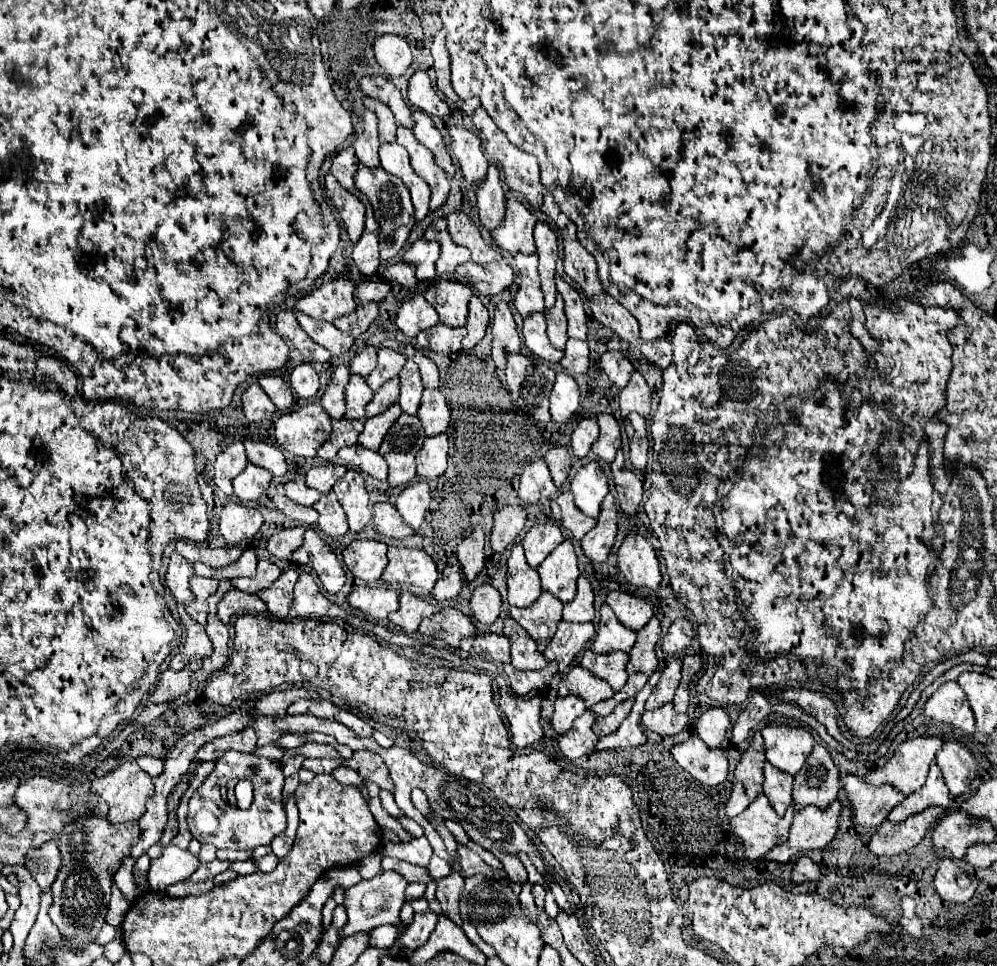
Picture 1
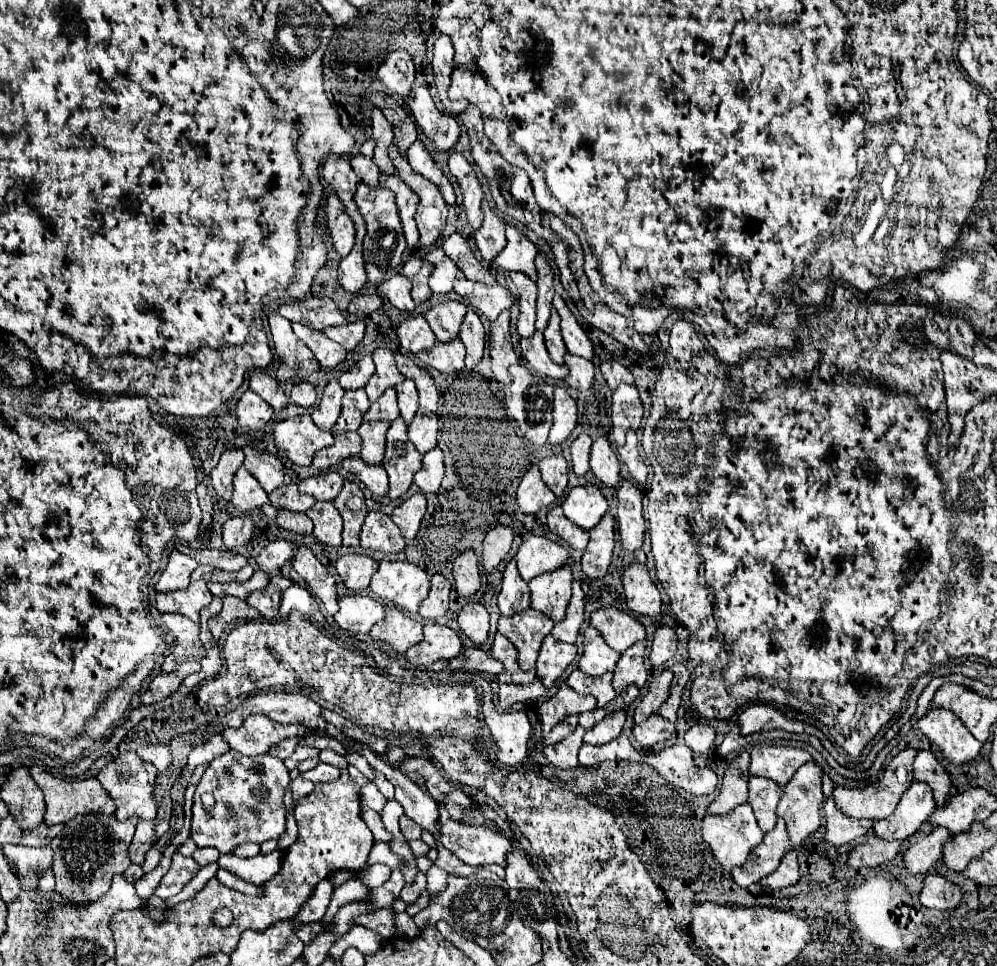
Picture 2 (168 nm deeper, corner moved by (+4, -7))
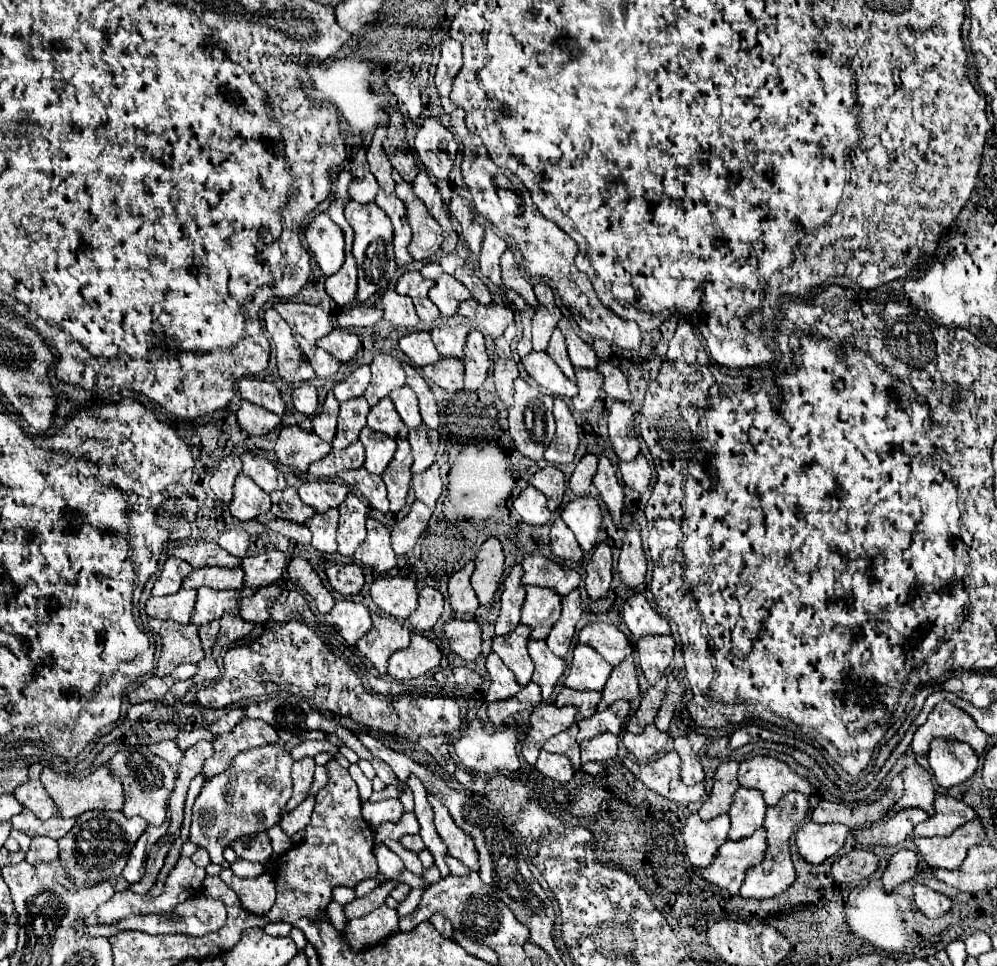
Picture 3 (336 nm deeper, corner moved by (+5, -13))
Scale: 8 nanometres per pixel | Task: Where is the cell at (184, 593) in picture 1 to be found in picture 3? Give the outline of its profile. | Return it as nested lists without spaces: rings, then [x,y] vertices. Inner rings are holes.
[[[168,558],[164,564],[162,574],[154,582],[152,596],[166,596],[166,594],[176,594],[182,586],[182,580],[192,572],[190,564],[178,558]]]

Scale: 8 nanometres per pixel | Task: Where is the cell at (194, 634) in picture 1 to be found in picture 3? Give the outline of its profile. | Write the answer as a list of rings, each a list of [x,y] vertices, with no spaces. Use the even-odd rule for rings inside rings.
[[[150,620],[150,626],[162,638],[162,644],[155,644],[155,667],[149,675],[156,676],[156,668],[158,669],[158,661],[162,654],[166,658],[170,658],[170,662],[174,666],[185,663],[197,666],[198,662],[202,660],[204,652],[202,652],[202,644],[198,638],[198,626],[196,624],[182,626],[174,620],[166,620],[166,622]]]

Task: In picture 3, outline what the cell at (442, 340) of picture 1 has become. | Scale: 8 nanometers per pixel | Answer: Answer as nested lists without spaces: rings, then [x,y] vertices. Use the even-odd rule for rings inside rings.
[[[440,356],[438,362],[424,366],[422,374],[424,374],[424,378],[432,380],[440,388],[444,388],[446,392],[458,392],[464,388],[464,382],[462,382],[464,364],[458,358],[454,360],[452,356]]]

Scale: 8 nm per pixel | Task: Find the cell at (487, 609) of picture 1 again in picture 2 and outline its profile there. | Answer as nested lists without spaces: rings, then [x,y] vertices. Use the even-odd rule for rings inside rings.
[[[469,602],[463,606],[459,614],[459,628],[461,632],[475,644],[481,646],[487,640],[487,630],[489,630],[489,614],[479,602]]]

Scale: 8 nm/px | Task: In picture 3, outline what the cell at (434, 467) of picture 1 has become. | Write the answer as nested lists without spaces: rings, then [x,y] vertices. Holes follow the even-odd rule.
[[[432,464],[428,470],[412,476],[412,488],[418,500],[422,500],[426,506],[434,508],[436,500],[442,494],[442,480],[438,472],[438,464]]]

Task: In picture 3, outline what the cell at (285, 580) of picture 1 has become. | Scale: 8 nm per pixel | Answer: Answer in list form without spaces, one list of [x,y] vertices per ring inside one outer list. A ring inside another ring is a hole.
[[[260,590],[254,596],[244,598],[240,602],[240,616],[250,622],[266,622],[270,618],[268,600],[264,598],[264,594]]]

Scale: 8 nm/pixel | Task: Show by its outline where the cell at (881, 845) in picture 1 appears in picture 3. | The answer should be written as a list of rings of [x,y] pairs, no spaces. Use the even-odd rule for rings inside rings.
[[[852,850],[846,856],[838,856],[832,864],[832,876],[840,884],[854,884],[876,872],[880,856],[872,850]]]

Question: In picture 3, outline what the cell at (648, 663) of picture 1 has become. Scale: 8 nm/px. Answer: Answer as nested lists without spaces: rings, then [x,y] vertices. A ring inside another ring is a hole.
[[[628,656],[624,662],[620,662],[618,666],[614,666],[610,680],[606,682],[604,690],[602,690],[602,702],[598,704],[598,710],[610,706],[612,702],[624,698],[624,700],[634,700],[640,690],[638,690],[638,678],[636,678],[636,666],[632,656]]]

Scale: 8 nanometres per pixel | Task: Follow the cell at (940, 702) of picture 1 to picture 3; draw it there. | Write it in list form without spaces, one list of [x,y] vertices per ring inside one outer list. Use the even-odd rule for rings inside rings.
[[[936,738],[930,744],[928,762],[940,786],[950,788],[968,780],[978,768],[978,756],[970,744],[950,738]]]

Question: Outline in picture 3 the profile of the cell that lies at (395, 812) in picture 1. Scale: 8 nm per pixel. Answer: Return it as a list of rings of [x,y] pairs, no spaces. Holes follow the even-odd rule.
[[[406,834],[400,838],[400,842],[402,842],[402,846],[408,846],[408,850],[412,850],[412,852],[424,850],[424,842],[418,834]]]

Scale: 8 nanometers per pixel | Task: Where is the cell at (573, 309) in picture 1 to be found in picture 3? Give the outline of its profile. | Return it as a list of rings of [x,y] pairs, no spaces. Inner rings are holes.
[[[560,318],[558,328],[562,330],[564,338],[566,338],[566,346],[568,346],[568,356],[570,362],[578,368],[596,368],[598,366],[598,356],[594,352],[594,348],[590,344],[586,344],[572,328],[568,318]]]

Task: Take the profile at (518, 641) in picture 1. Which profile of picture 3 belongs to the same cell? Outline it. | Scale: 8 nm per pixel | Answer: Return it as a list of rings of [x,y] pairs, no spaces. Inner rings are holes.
[[[494,652],[486,658],[486,668],[488,668],[488,676],[492,680],[488,694],[486,694],[488,702],[506,700],[522,690],[522,686],[516,682],[514,672],[510,672],[510,668]]]

